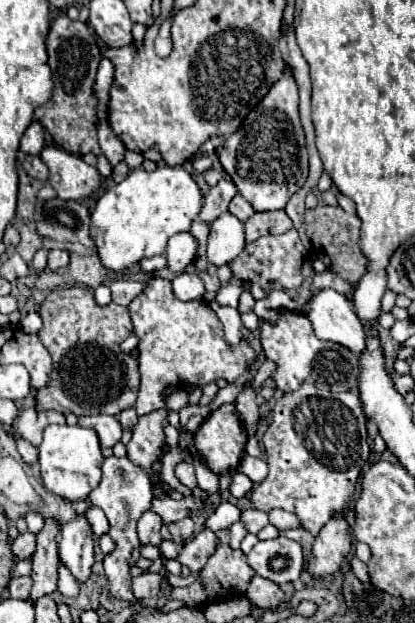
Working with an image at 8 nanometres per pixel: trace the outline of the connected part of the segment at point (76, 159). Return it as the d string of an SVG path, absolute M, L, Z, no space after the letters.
M57 146L45 148L39 156L47 164L49 184L61 200L83 200L99 190L101 176L97 168L85 164L81 156Z

